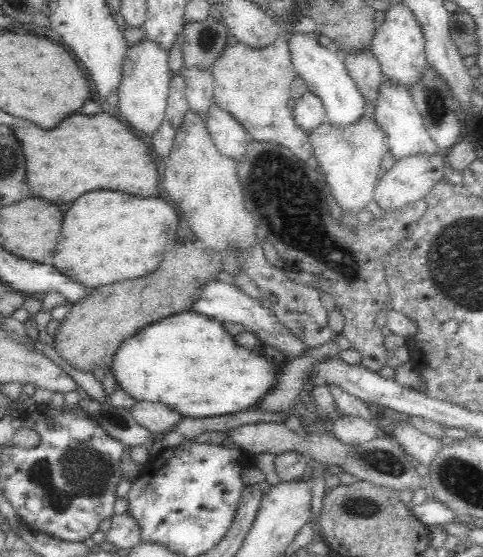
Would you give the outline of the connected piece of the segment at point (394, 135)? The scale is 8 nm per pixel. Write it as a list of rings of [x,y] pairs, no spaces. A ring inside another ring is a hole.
[[[383,77],[375,100],[374,117],[378,125],[384,129],[386,148],[394,155],[395,161],[393,162],[413,154],[440,152],[429,135],[429,131],[426,130],[423,117],[412,99],[410,88],[406,85],[392,83],[388,77]]]

